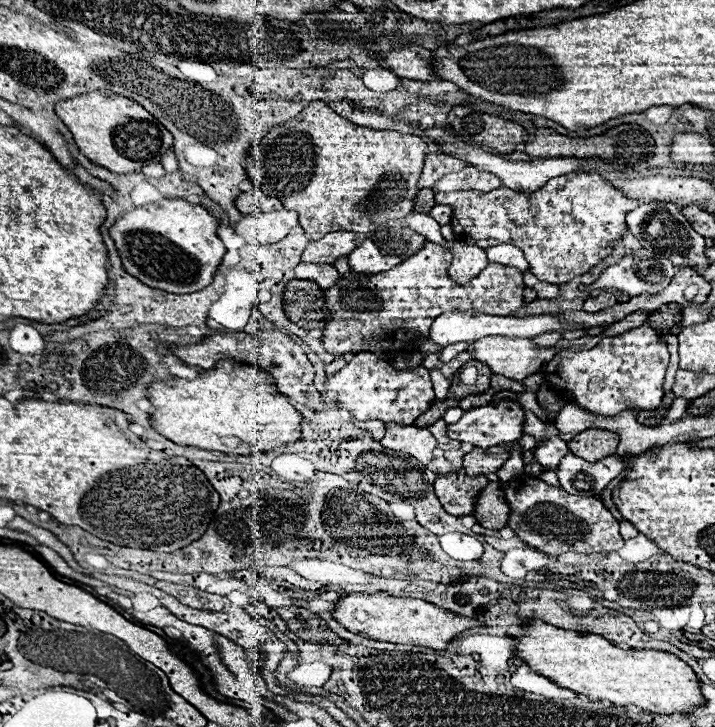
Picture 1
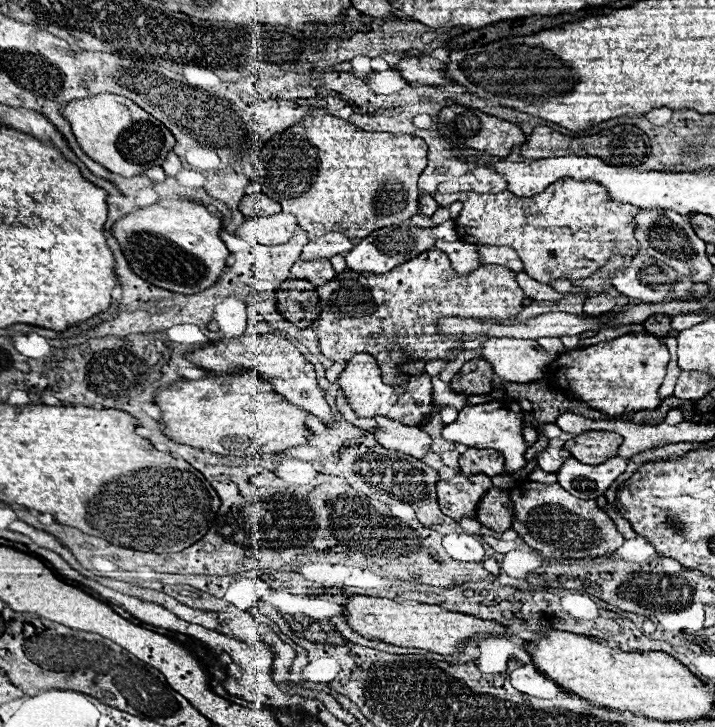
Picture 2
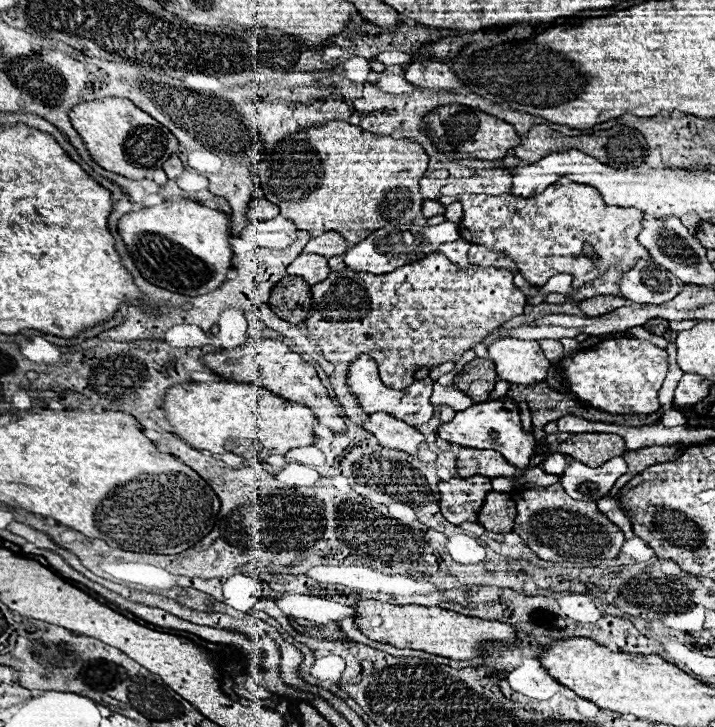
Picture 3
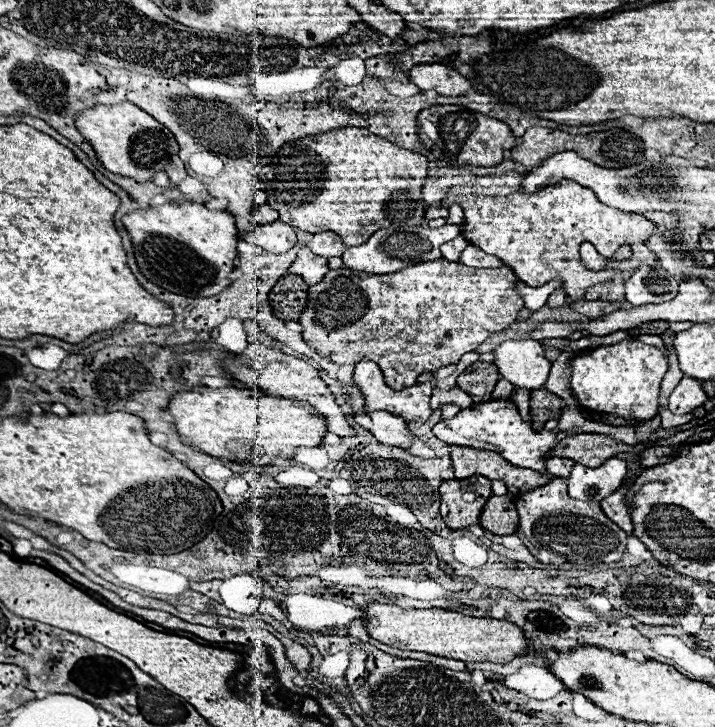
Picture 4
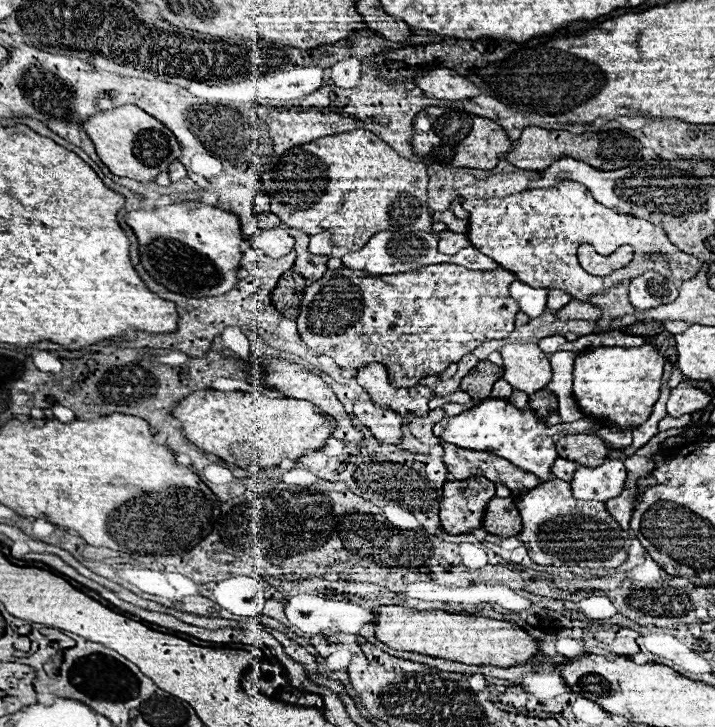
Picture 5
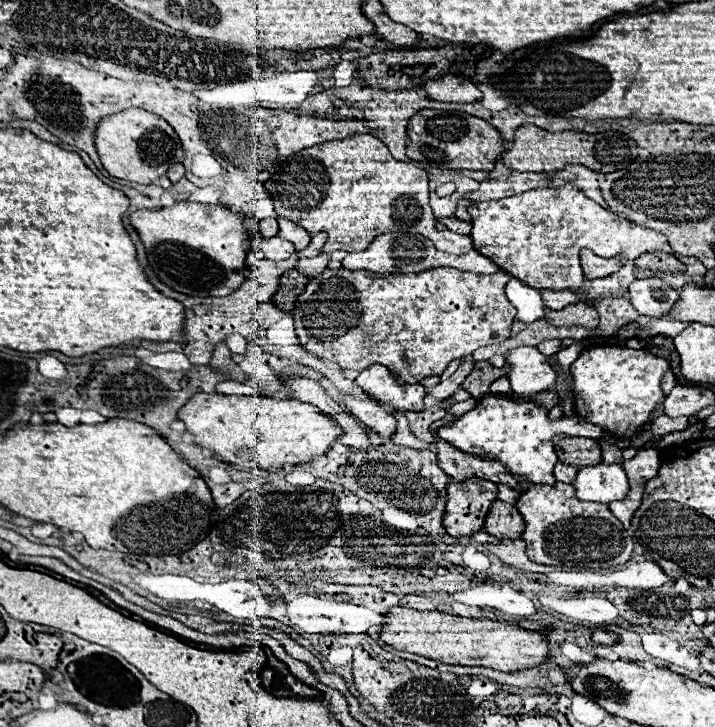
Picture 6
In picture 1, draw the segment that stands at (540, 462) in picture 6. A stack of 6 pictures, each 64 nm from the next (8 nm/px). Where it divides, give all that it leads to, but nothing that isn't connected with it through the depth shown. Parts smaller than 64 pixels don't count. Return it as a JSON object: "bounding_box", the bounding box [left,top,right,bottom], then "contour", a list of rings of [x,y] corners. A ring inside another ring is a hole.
{"bounding_box":[448,400,524,482],"contour":[[[500,400],[500,402],[492,402],[492,404],[486,404],[486,406],[466,410],[456,424],[448,426],[448,438],[458,440],[458,442],[470,442],[476,448],[508,446],[510,458],[496,472],[500,482],[508,482],[508,480],[516,478],[524,470],[524,462],[522,462],[522,456],[520,456],[522,448],[516,444],[518,438],[522,436],[522,426],[524,426],[524,410],[522,410],[522,406],[518,402],[512,402],[512,400]]]}

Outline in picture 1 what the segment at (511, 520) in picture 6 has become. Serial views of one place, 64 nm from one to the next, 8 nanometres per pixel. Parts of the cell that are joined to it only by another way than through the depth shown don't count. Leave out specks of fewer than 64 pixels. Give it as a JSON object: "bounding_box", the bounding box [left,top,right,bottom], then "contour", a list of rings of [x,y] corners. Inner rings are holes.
{"bounding_box":[474,482,510,530],"contour":[[[490,482],[478,496],[474,516],[480,526],[490,530],[502,530],[508,526],[510,506],[506,502],[504,490],[498,482]]]}

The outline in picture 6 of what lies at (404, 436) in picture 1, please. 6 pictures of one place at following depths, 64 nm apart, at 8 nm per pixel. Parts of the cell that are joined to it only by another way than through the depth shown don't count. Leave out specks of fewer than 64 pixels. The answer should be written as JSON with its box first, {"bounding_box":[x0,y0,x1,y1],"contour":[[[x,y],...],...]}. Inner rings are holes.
{"bounding_box":[342,396,396,438],"contour":[[[342,396],[342,404],[348,408],[348,412],[358,418],[364,426],[368,426],[372,432],[376,432],[382,438],[392,438],[396,430],[396,420],[382,410],[382,406],[370,398],[356,400],[354,396]]]}

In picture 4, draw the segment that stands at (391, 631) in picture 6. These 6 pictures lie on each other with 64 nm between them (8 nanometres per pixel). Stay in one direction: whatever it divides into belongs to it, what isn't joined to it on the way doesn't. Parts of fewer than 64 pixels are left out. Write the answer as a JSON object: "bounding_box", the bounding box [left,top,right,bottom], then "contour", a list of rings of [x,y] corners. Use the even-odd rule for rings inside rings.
{"bounding_box":[364,602,528,664],"contour":[[[372,602],[364,610],[366,610],[364,624],[370,636],[398,650],[426,652],[432,656],[442,656],[462,662],[496,662],[496,664],[508,664],[516,656],[524,656],[528,650],[528,640],[524,638],[522,628],[506,620],[472,618],[442,608],[418,610],[418,608],[400,608],[396,604],[378,604],[378,602]]]}

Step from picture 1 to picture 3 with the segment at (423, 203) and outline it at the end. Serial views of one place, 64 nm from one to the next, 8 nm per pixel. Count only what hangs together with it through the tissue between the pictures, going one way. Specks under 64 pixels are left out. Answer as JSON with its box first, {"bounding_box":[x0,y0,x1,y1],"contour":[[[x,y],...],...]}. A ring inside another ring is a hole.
{"bounding_box":[422,200,446,218],"contour":[[[424,200],[424,208],[422,208],[424,216],[426,218],[432,218],[432,216],[438,216],[438,214],[444,214],[446,208],[440,204],[440,202],[434,202],[434,200]]]}

